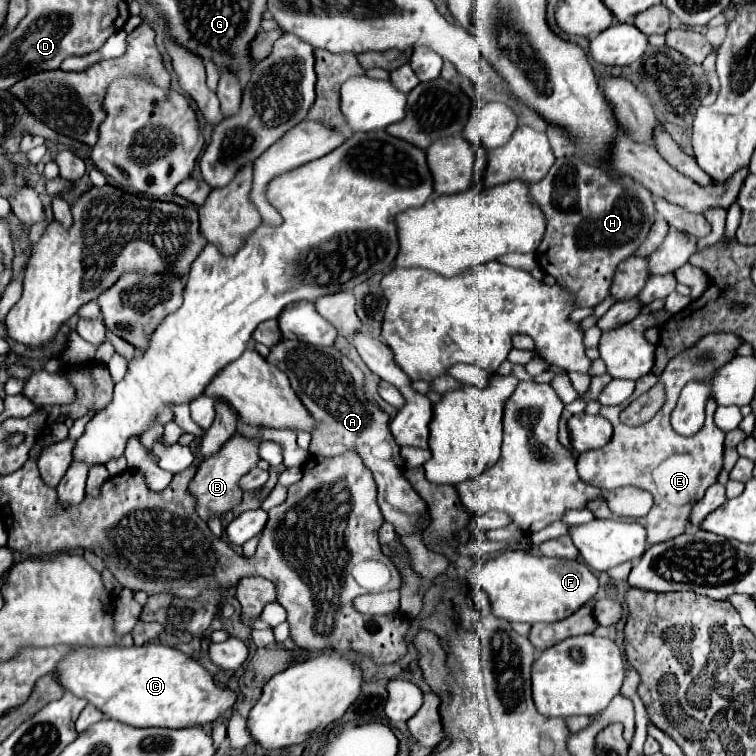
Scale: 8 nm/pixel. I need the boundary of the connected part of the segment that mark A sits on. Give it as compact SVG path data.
M282 338L276 346L272 346L268 362L280 368L288 378L302 400L310 416L316 420L316 428L312 430L312 438L328 438L328 442L312 442L314 456L330 456L344 454L348 450L358 452L374 474L378 486L378 506L384 514L386 522L396 526L398 534L410 534L416 530L418 514L426 510L426 502L418 496L418 492L406 480L402 466L404 458L400 456L400 448L390 432L390 418L382 408L368 398L366 376L346 354L330 348L318 348L300 340Z

